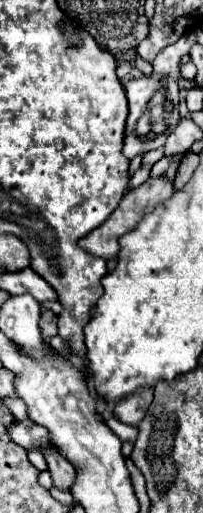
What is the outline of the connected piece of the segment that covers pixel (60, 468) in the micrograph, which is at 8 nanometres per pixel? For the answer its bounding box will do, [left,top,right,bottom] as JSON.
[41,447,73,489]

